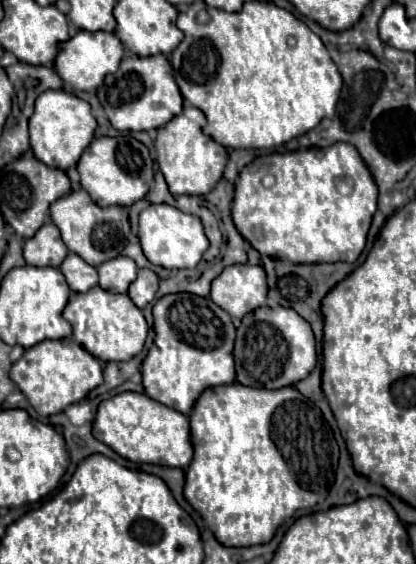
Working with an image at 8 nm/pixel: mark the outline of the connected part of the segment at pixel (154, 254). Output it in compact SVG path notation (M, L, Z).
M167 203L149 205L147 209L141 211L141 215L139 215L139 241L141 241L145 257L153 265L161 265L167 269L195 267L209 247L209 241L205 237L205 231L203 231L203 225L199 223L199 219L195 219L195 215L187 215L187 213L183 213L177 207L171 207Z

